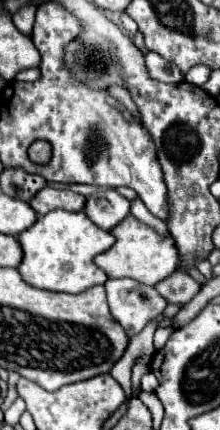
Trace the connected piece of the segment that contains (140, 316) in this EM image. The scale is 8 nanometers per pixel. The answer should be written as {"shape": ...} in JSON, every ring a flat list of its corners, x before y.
{"shape":[[110,278,104,286,110,314,128,338,136,336,168,304,154,286,140,284,132,278]]}

